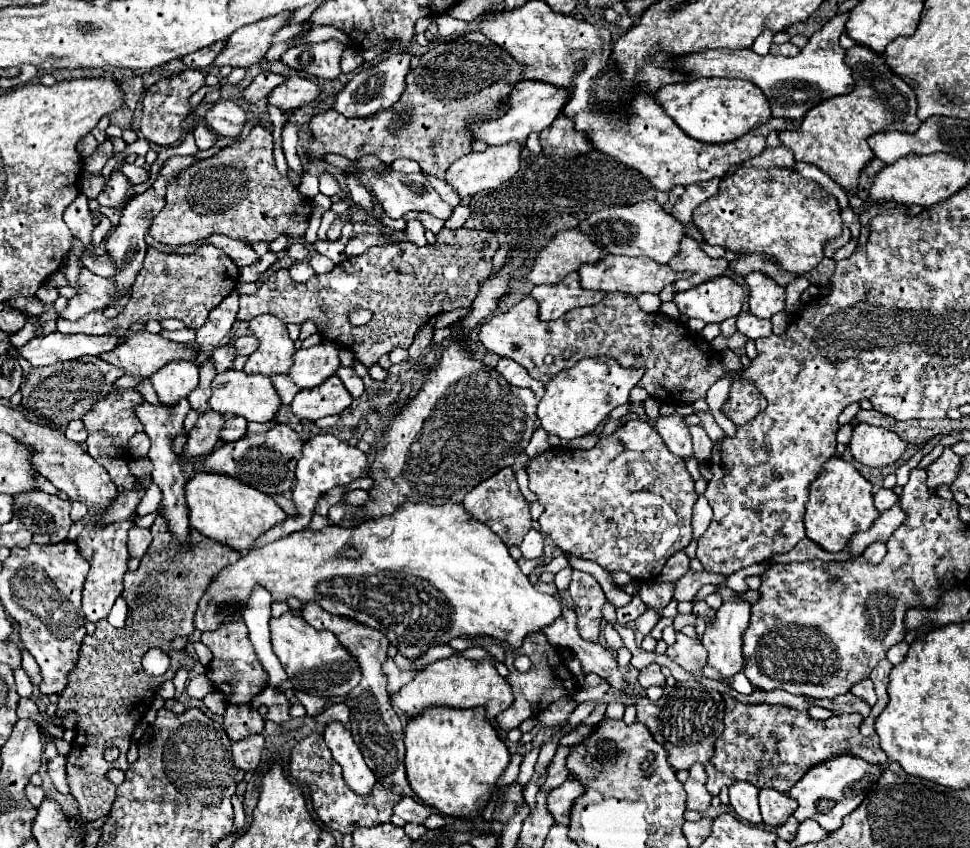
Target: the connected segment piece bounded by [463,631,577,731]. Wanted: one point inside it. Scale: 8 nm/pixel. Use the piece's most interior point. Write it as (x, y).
(548, 679)

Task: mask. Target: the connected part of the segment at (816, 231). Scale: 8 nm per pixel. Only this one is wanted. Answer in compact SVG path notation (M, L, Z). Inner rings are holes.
M741 167L721 181L717 195L707 199L693 211L693 223L703 233L703 239L709 245L721 245L723 249L729 249L733 253L763 253L777 261L777 265L785 271L807 275L825 257L825 245L841 237L843 221L839 213L841 209L835 203L835 197L827 195L827 191L823 191L819 183L801 177L793 169L761 171L753 167Z

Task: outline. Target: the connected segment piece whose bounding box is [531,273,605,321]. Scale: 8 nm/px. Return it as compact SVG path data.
M569 273L563 281L553 285L537 285L531 291L531 297L539 301L539 319L553 321L559 319L573 307L585 307L599 303L605 293L603 291L583 291L579 287L579 275Z

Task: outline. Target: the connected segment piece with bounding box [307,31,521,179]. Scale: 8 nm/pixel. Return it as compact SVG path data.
M471 31L453 41L439 41L423 55L421 65L409 71L407 87L395 107L365 119L347 119L335 109L313 115L307 123L307 157L323 159L327 153L337 153L359 159L363 155L375 155L387 165L405 157L415 159L425 173L443 179L447 167L471 151L473 139L467 139L467 135L459 131L463 119L467 119L467 115L487 115L519 81L519 73L519 63L481 31Z

